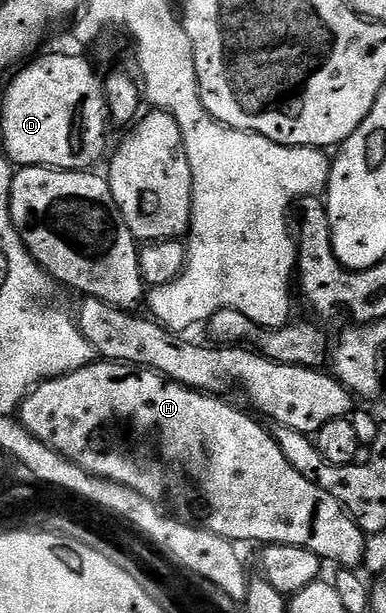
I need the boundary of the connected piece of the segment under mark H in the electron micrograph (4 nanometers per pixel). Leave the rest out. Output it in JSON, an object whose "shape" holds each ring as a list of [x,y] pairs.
{"shape":[[[93,361],[87,367],[82,367],[76,371],[71,371],[67,375],[62,375],[56,379],[45,379],[26,399],[23,400],[22,407],[17,412],[20,423],[33,433],[41,441],[48,443],[54,451],[59,451],[69,461],[73,461],[81,469],[85,469],[91,475],[96,475],[102,479],[108,479],[114,483],[125,485],[141,497],[149,497],[149,501],[158,503],[160,507],[166,509],[170,514],[184,521],[202,521],[208,531],[217,533],[221,537],[230,539],[236,544],[259,542],[259,545],[297,545],[317,553],[317,557],[326,561],[328,564],[339,563],[340,568],[355,569],[360,565],[359,562],[367,555],[368,536],[364,535],[362,529],[353,521],[353,517],[333,497],[330,493],[325,493],[321,485],[313,485],[313,481],[305,481],[289,461],[285,461],[285,453],[277,445],[277,441],[272,437],[270,430],[258,418],[250,419],[243,411],[238,411],[231,403],[226,403],[226,398],[216,397],[211,393],[195,391],[192,387],[186,387],[180,383],[174,383],[167,379],[158,371],[151,371],[147,367],[136,367],[130,363],[112,363],[110,361]]]}

